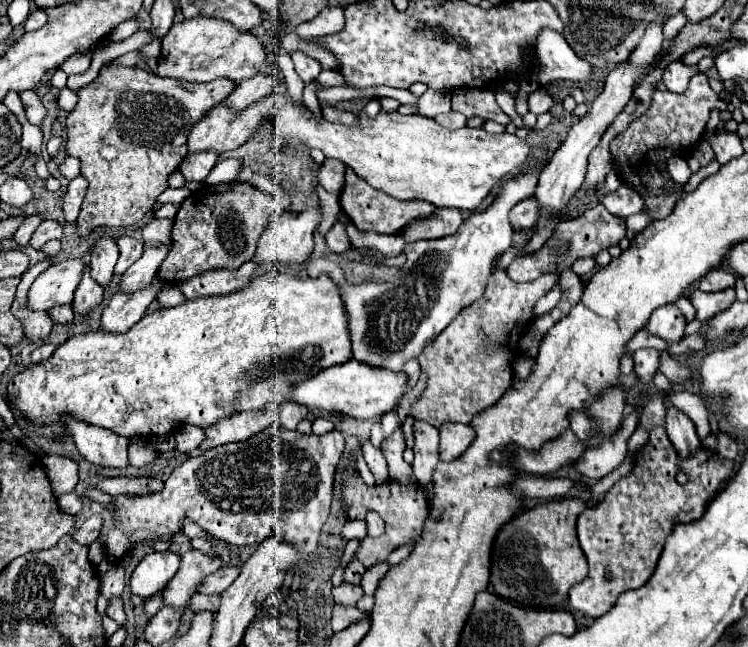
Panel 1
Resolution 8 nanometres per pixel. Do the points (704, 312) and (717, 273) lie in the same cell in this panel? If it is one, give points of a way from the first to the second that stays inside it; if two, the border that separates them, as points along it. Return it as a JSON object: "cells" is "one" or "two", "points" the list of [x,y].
{"cells":"two","points":[[698,289],[702,290],[702,292],[710,293],[721,292],[722,290],[727,290],[728,288],[735,287]]}

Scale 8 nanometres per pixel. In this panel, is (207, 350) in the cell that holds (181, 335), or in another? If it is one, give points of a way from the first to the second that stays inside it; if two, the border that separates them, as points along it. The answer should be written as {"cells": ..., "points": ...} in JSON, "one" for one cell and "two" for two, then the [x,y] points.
{"cells":"one","points":[[196,344]]}

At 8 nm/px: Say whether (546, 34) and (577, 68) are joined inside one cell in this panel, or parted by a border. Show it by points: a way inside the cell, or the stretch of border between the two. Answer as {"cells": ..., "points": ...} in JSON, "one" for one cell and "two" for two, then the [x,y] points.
{"cells":"one","points":[[560,51]]}

